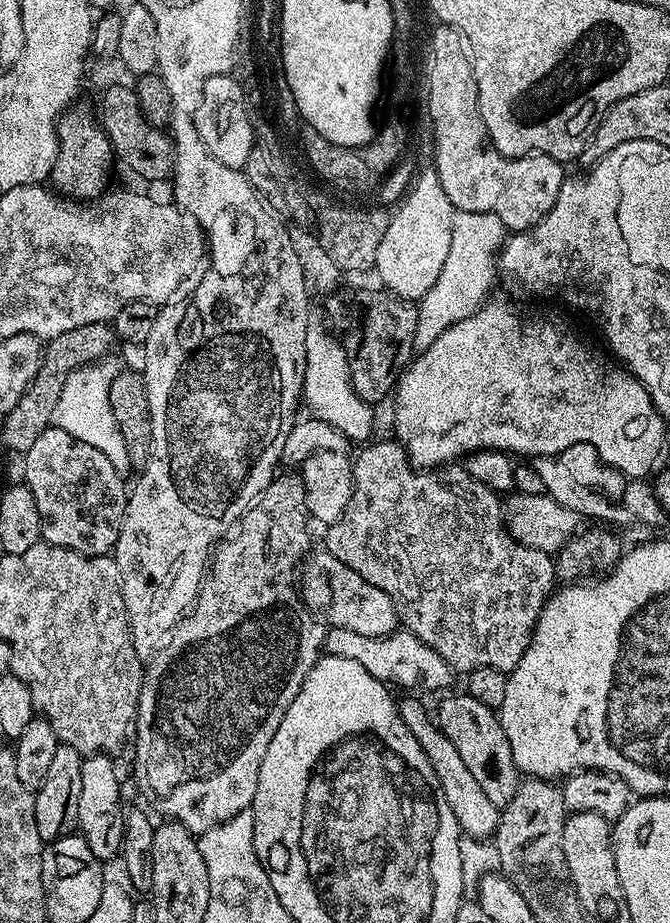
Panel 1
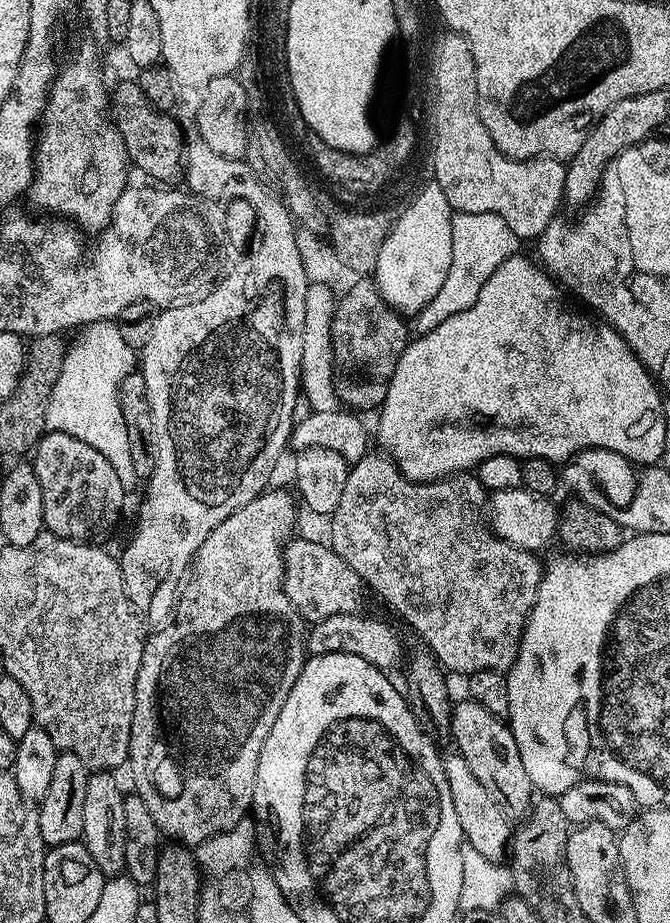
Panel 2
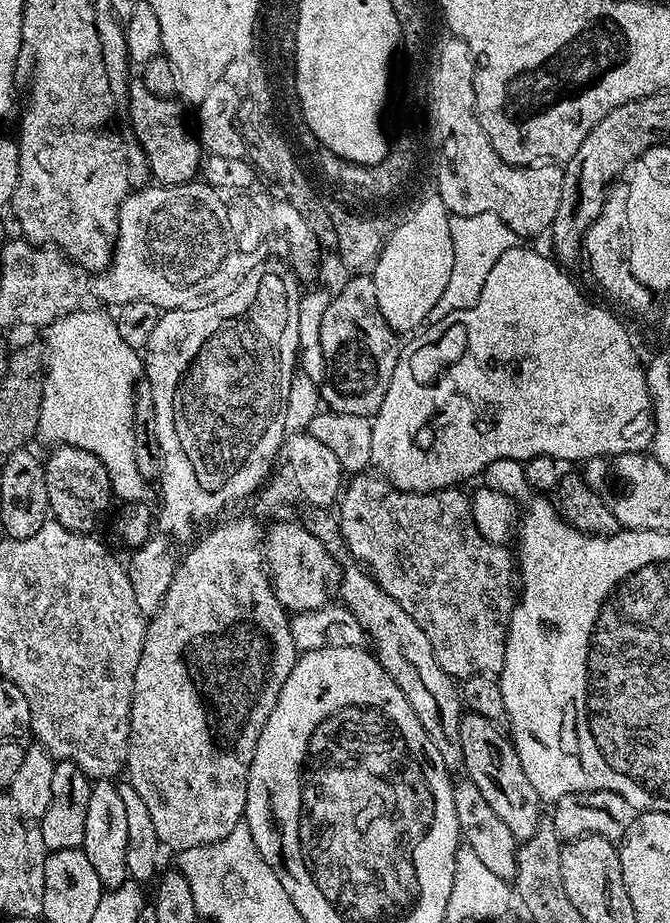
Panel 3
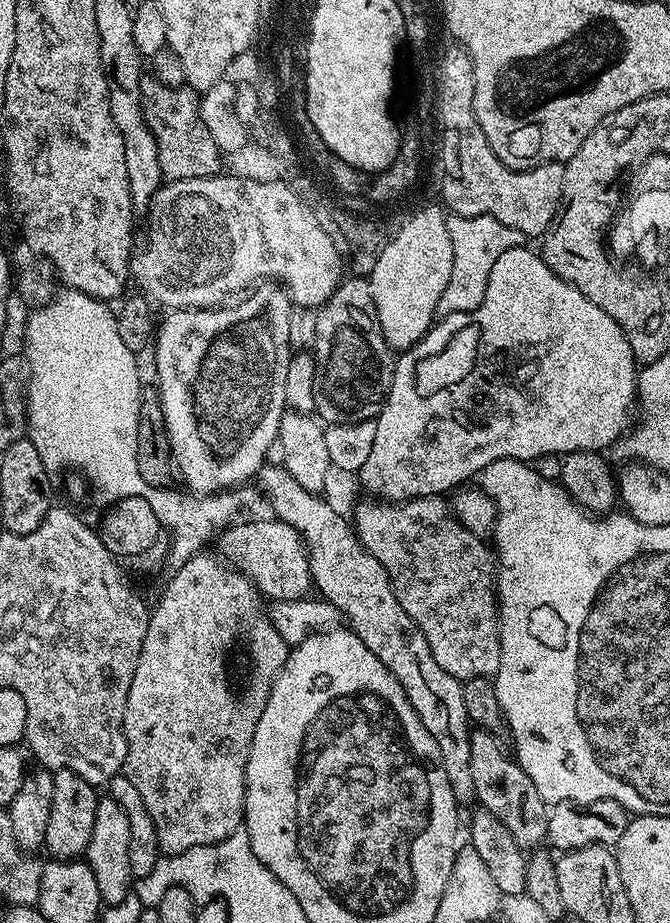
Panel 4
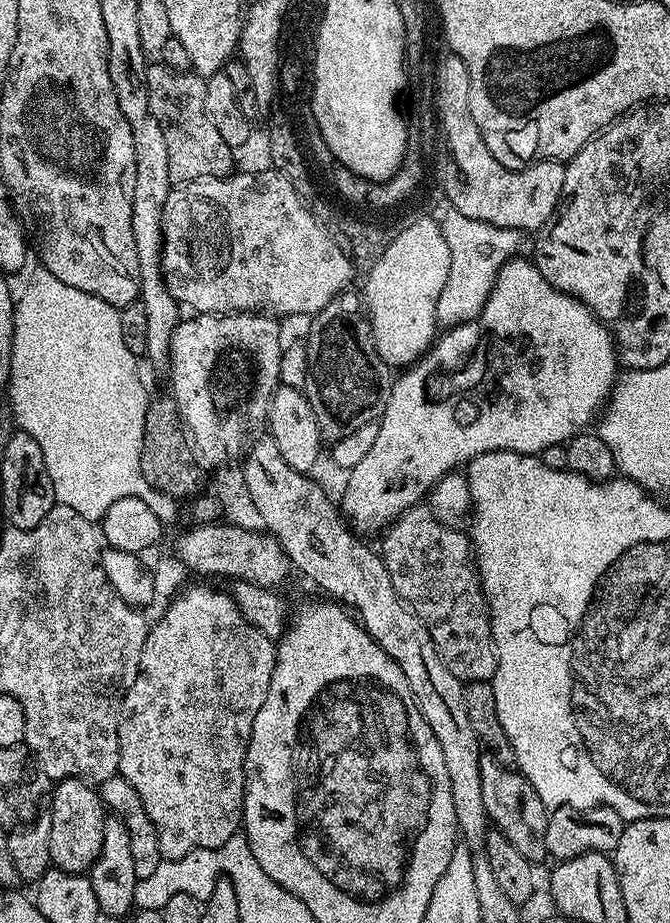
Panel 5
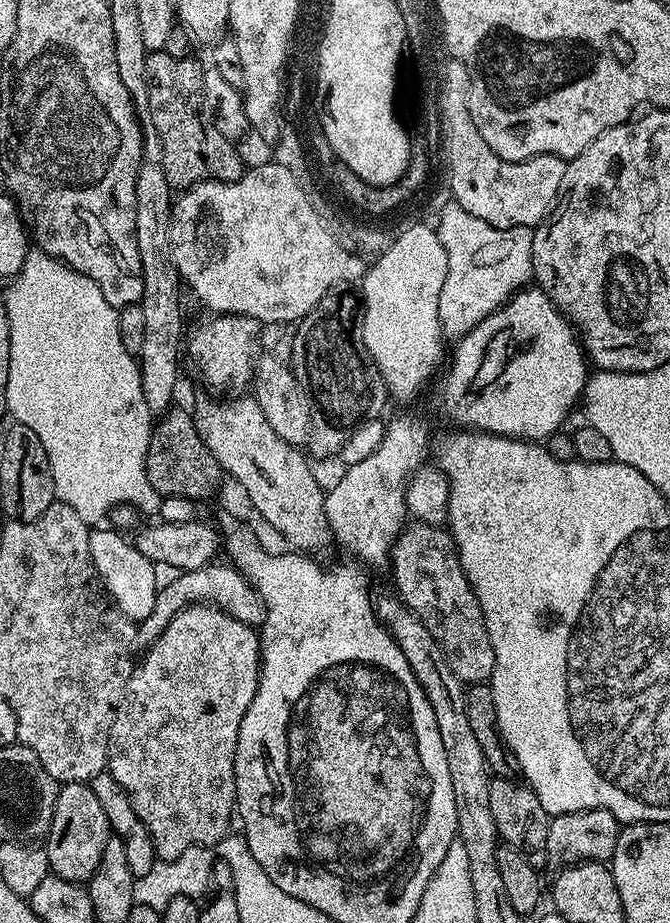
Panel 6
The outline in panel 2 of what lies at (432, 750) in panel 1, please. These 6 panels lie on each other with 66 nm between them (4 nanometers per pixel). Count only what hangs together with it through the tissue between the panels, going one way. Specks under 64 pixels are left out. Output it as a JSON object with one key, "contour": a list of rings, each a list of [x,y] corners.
{"contour":[[[455,750],[449,752],[449,756],[443,757],[444,773],[450,786],[450,802],[454,802],[454,815],[458,817],[458,826],[462,826],[464,843],[474,846],[474,850],[478,850],[478,854],[483,854],[485,858],[503,861],[508,855],[508,845],[514,831],[513,825],[508,825],[510,817],[502,811],[498,802],[494,802],[494,798],[490,798],[482,782],[478,782],[466,758],[462,758]]]}

